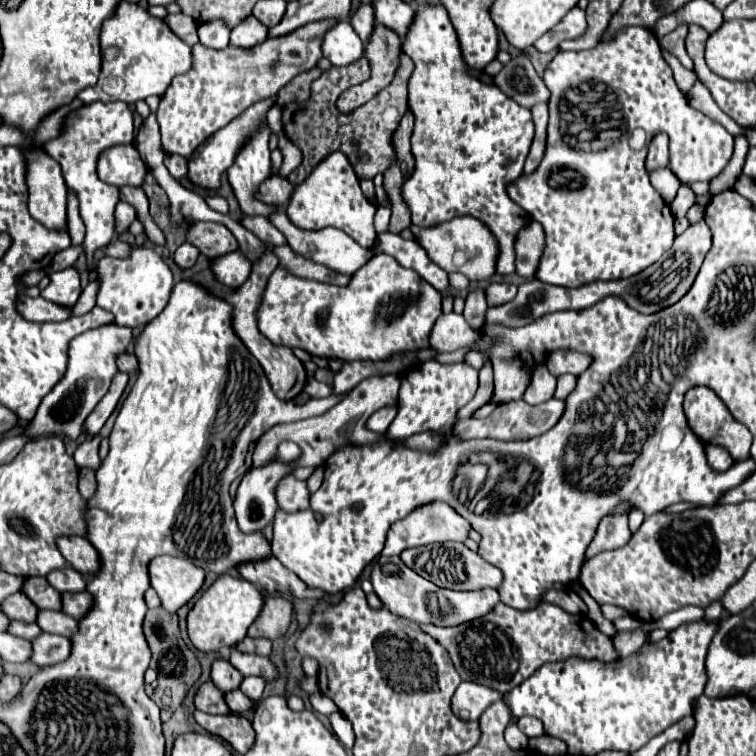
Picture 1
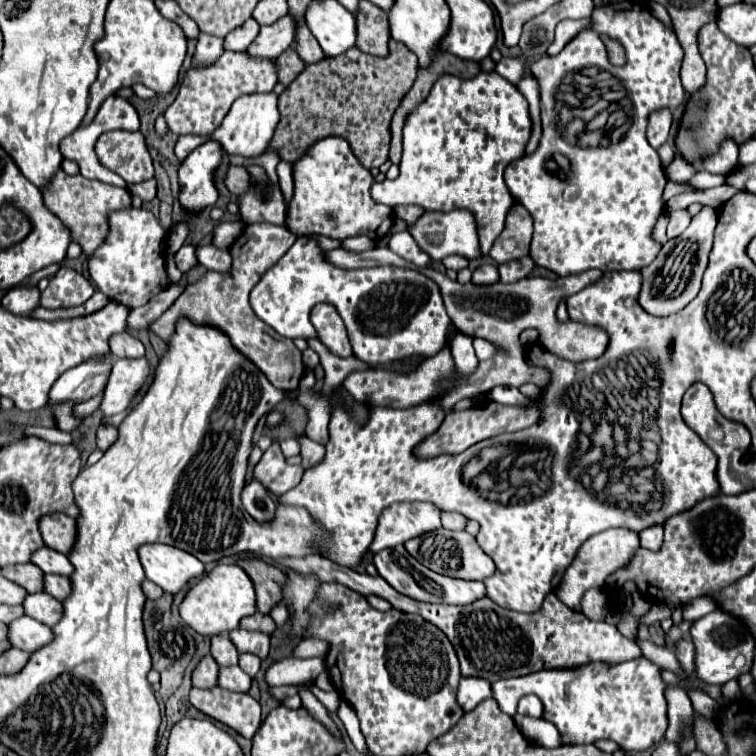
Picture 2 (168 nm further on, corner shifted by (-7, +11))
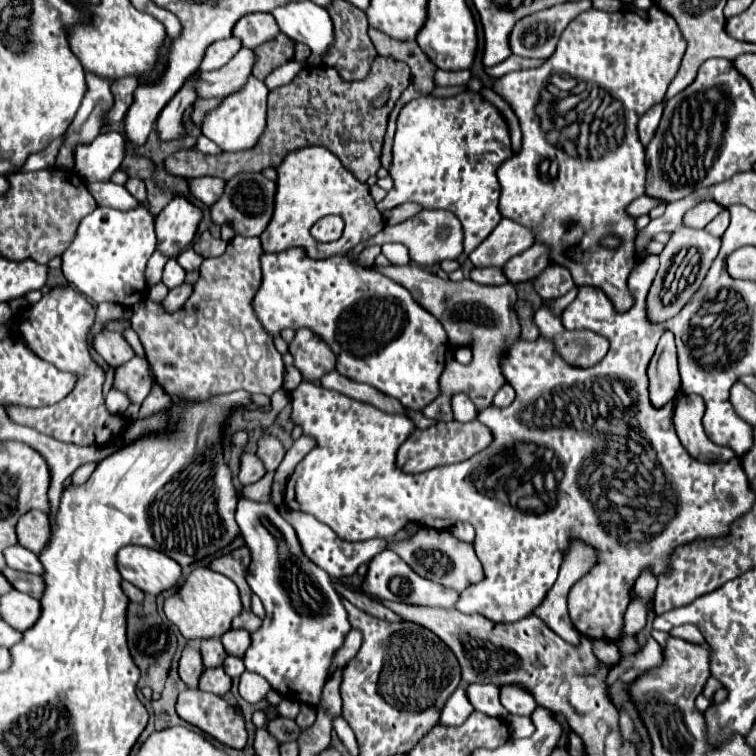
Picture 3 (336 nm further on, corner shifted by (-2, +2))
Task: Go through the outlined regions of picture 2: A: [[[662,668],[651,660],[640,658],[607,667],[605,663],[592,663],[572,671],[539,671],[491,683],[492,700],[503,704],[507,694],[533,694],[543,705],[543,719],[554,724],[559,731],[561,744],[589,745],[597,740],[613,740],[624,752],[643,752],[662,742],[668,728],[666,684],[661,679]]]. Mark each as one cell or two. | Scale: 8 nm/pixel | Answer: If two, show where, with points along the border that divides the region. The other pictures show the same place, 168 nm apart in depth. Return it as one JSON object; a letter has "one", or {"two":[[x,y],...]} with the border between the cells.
{"A":"one"}

